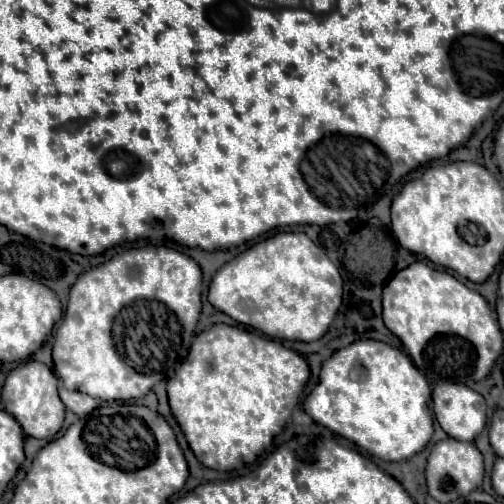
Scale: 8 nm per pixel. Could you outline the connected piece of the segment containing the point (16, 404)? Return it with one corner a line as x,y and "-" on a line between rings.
27,361
7,375
1,389
1,401
5,405
5,411
19,421
25,435
35,439
51,439
61,429
65,405
57,395
57,383
59,379
53,375
53,371
37,361

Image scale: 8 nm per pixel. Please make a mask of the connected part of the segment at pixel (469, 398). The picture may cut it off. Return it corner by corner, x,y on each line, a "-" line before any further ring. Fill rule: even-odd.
439,383
433,389
433,411
441,429
457,441
473,441
485,429
485,399
467,385

